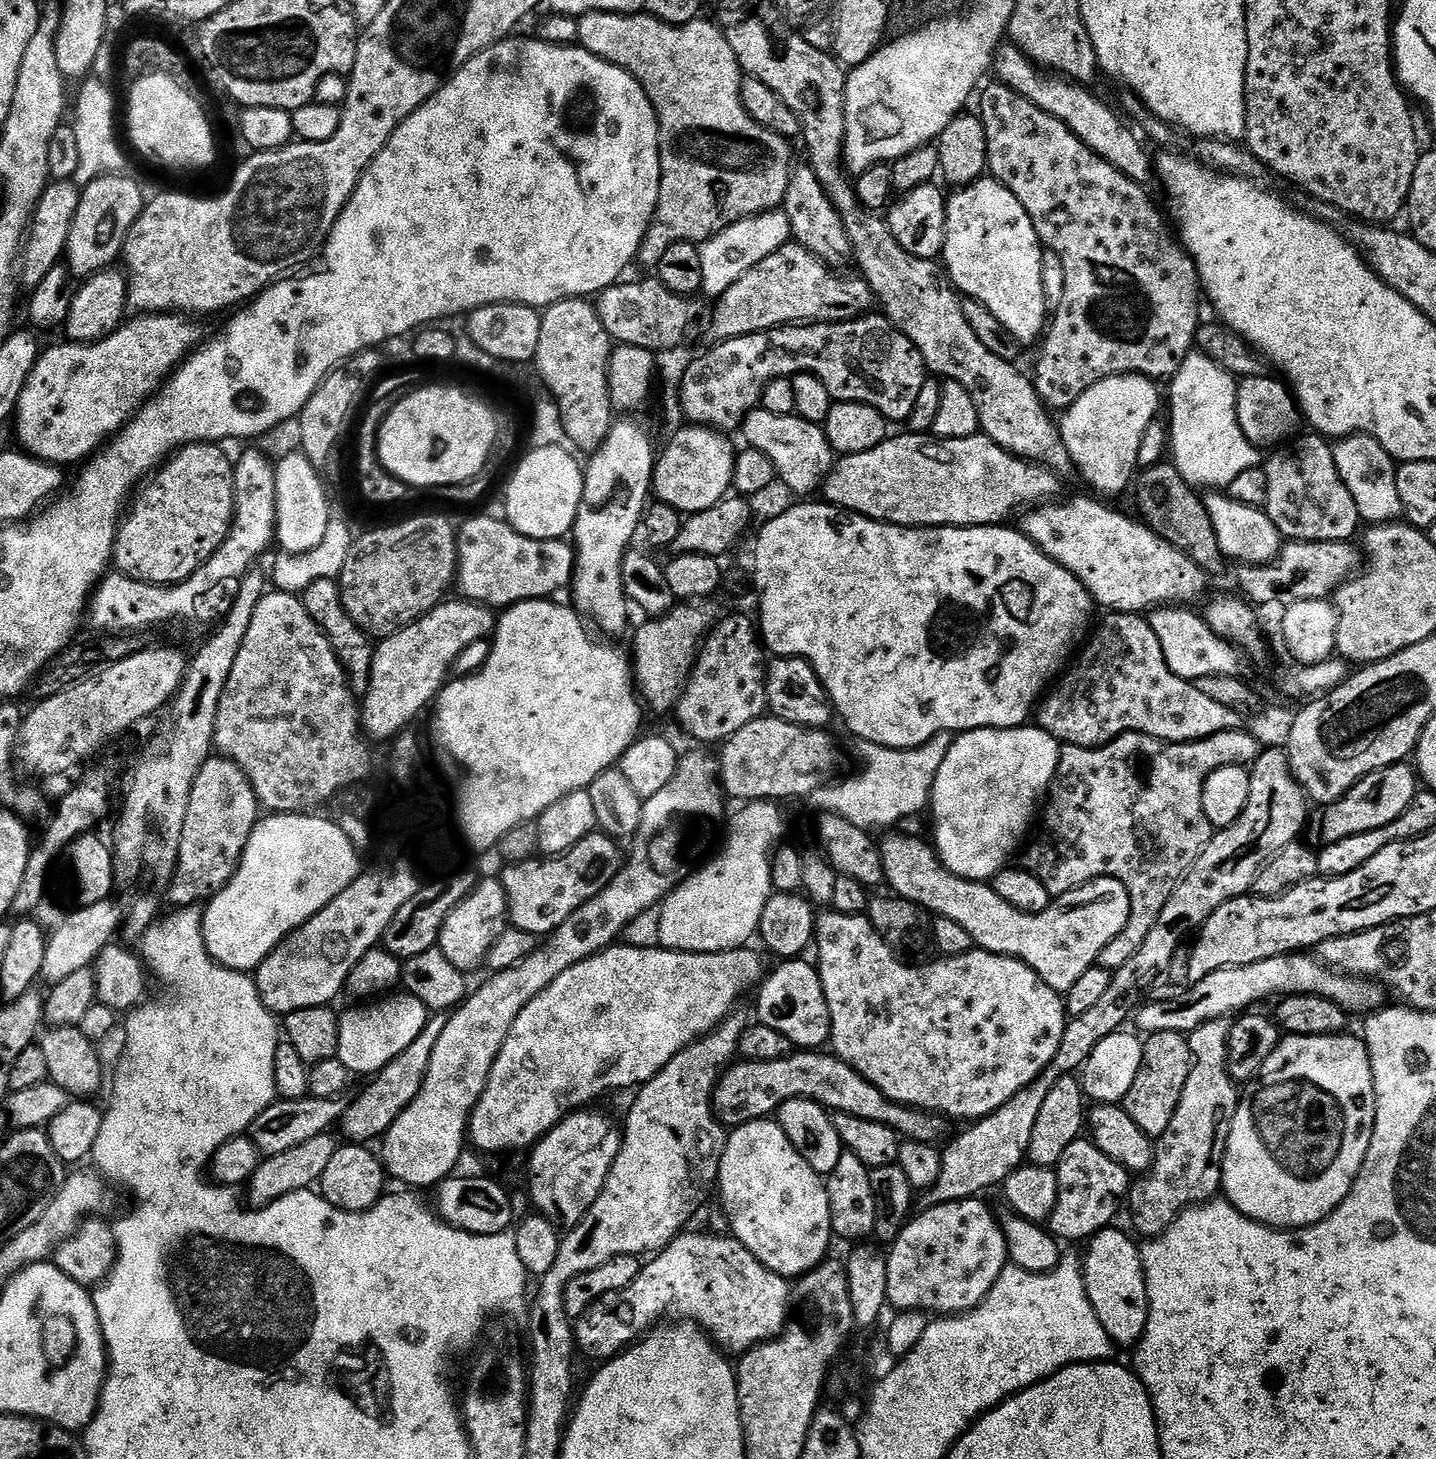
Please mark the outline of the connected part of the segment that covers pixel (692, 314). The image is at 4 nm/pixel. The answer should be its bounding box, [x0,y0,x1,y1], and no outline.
[595,278,700,354]

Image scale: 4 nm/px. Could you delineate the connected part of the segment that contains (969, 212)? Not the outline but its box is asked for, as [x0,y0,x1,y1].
[942,178,1050,346]

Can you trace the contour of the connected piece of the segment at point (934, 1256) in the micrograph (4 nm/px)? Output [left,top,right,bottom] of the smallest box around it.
[886,1198,1010,1318]

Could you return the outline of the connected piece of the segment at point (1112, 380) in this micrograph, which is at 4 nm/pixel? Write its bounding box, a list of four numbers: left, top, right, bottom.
[1059,376,1162,496]

